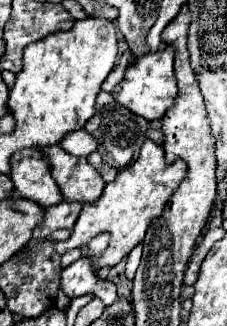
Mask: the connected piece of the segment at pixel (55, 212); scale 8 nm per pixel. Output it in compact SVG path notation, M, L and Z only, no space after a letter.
M58 203L46 208L40 227L34 229L34 239L46 238L56 229L72 229L80 215L80 209L82 205L78 203Z

